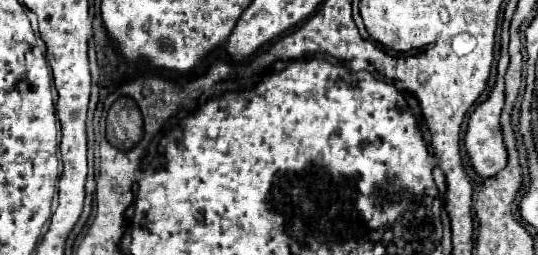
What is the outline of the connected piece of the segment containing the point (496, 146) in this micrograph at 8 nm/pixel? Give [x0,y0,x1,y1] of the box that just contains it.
[465,25,509,177]

